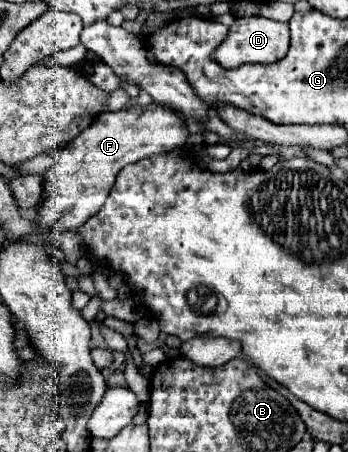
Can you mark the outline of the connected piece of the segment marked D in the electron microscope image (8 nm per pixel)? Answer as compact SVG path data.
M251 16L251 18L237 18L235 24L229 28L227 40L215 50L215 60L225 66L225 68L237 68L247 62L277 62L287 54L289 48L289 24L271 20L271 18L261 18L261 16Z

